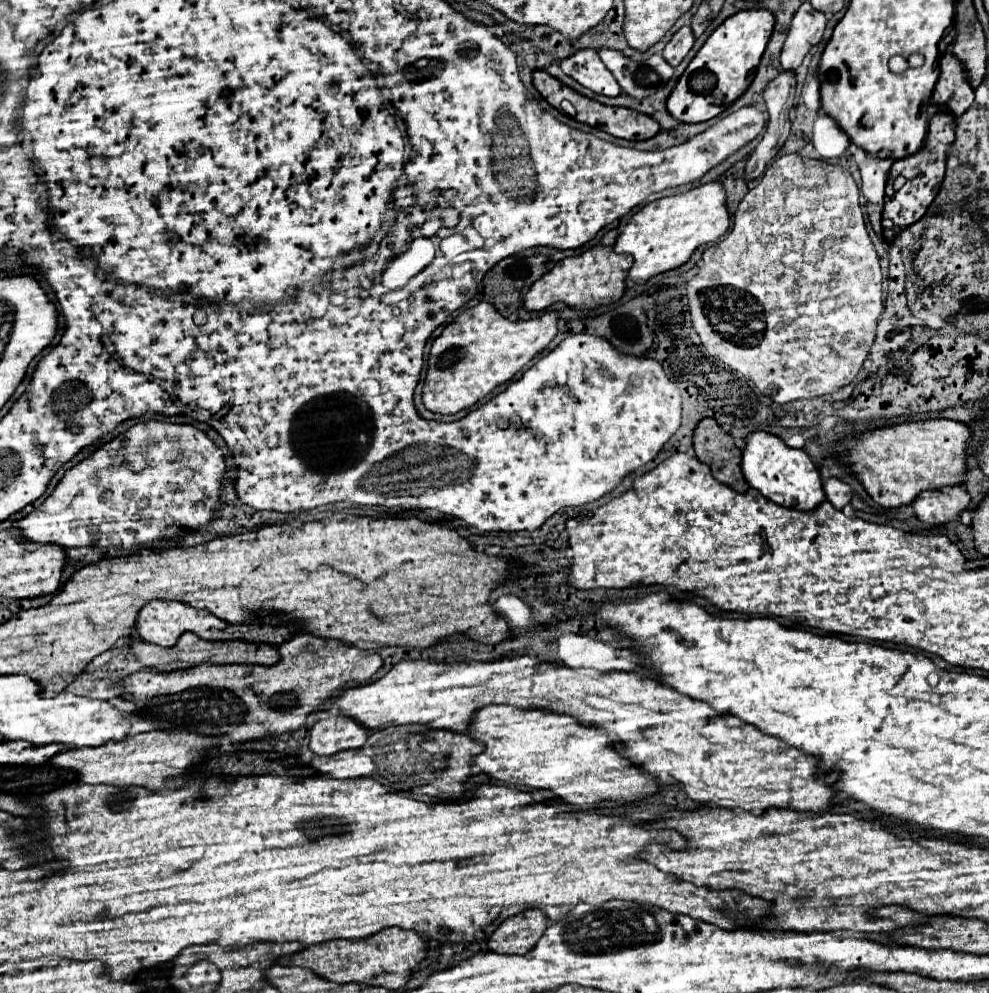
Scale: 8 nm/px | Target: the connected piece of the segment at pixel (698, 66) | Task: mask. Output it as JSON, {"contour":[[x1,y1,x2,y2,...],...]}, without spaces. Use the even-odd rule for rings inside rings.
{"contour":[[769,9,739,11,725,19,699,49,669,97,669,113,683,123,703,123,723,113,751,85,751,73,759,67,761,55,773,33,775,17]]}

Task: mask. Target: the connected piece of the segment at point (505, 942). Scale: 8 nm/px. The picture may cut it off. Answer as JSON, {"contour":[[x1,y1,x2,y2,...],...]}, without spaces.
{"contour":[[527,909,505,919,489,939,489,949,507,955,525,955,549,927,549,919,541,909]]}

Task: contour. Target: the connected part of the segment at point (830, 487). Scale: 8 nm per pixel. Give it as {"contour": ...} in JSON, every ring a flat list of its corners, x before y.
{"contour":[[833,477,833,479,827,479,827,481,823,483,823,487,825,487,827,501,829,501,835,509,843,509,843,507,849,505,851,499,853,499,851,487,849,487,847,483,835,479,835,477]]}

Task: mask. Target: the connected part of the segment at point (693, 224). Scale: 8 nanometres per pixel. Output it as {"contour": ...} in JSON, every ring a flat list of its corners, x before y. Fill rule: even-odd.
{"contour":[[711,181,699,189,691,189,681,195,663,197,641,207,629,223,621,229,613,249,617,253,633,255,633,267,627,279,643,285,659,273,673,271,685,265,697,247,717,241,729,229,729,213,725,205,725,191,721,183]]}

